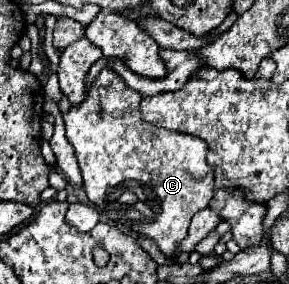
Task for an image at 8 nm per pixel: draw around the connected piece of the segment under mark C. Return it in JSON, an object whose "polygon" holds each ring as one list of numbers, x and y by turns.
{"polygon":[[110,67,102,69,102,73,88,89,88,97,68,115,64,115,66,137,74,147,78,167,84,177,84,191,96,205,96,209,104,213,112,223,116,223,124,233,140,233,154,239,160,251,170,257,188,235,192,217,208,207,214,195,214,171,206,163,208,145,202,139,142,121,140,97,142,95,138,91,126,87,116,71,112,71]]}

